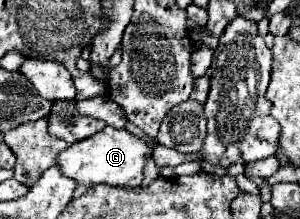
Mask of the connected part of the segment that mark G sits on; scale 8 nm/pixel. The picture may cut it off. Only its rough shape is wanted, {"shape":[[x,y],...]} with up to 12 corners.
{"shape":[[107,125],[57,163],[91,187],[139,187],[153,147]]}

